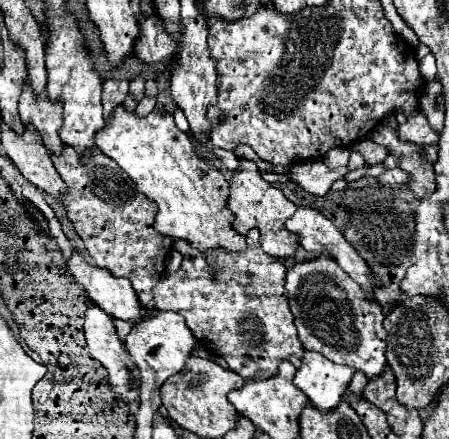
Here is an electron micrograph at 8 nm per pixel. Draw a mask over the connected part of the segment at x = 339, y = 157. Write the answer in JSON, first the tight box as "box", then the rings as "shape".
{"box":[324,148,350,168],"shape":[[[332,148],[326,158],[324,158],[324,164],[330,166],[330,168],[344,168],[348,164],[348,156],[350,156],[350,150],[348,148]]]}

